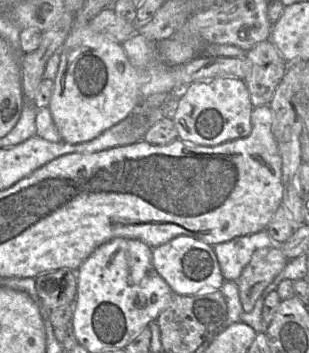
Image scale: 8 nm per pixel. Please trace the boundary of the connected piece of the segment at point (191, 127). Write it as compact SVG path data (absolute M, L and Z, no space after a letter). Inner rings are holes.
M215 78L196 82L183 90L173 116L178 137L187 144L215 146L247 137L252 130L254 106L246 83L237 78Z

